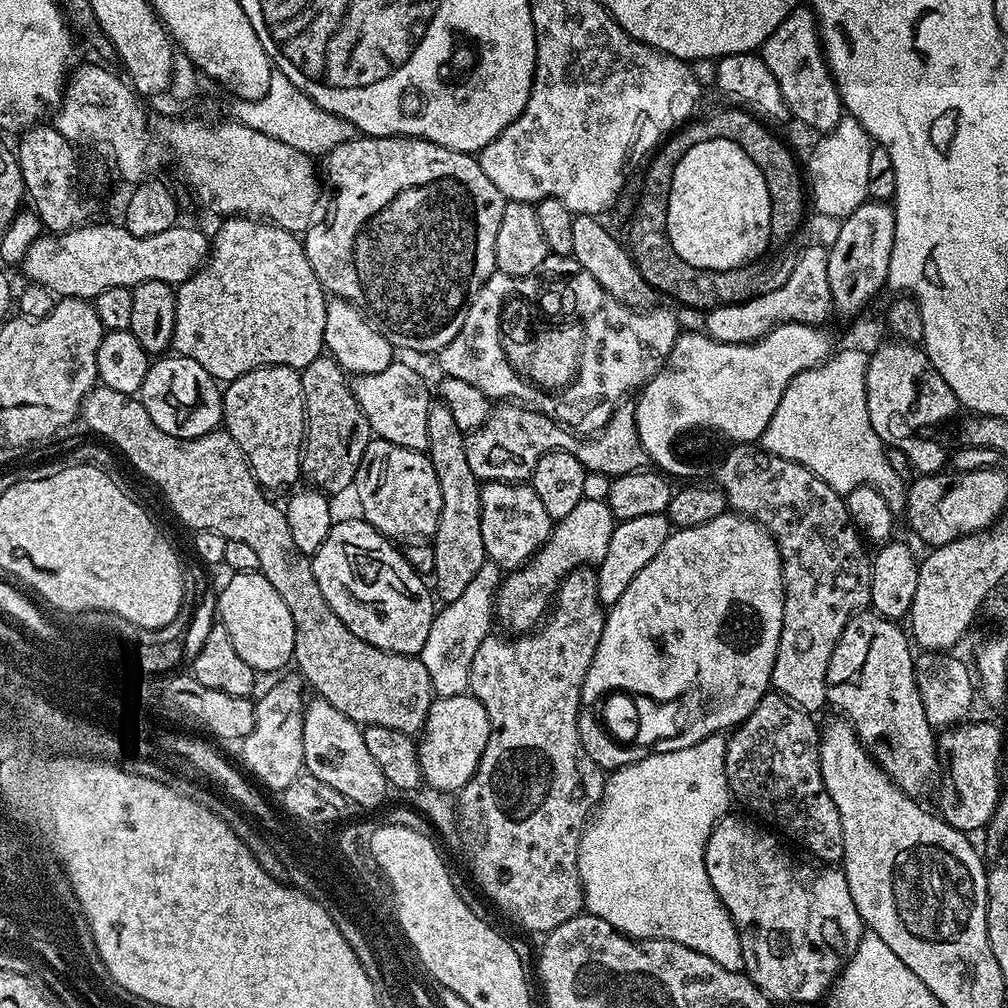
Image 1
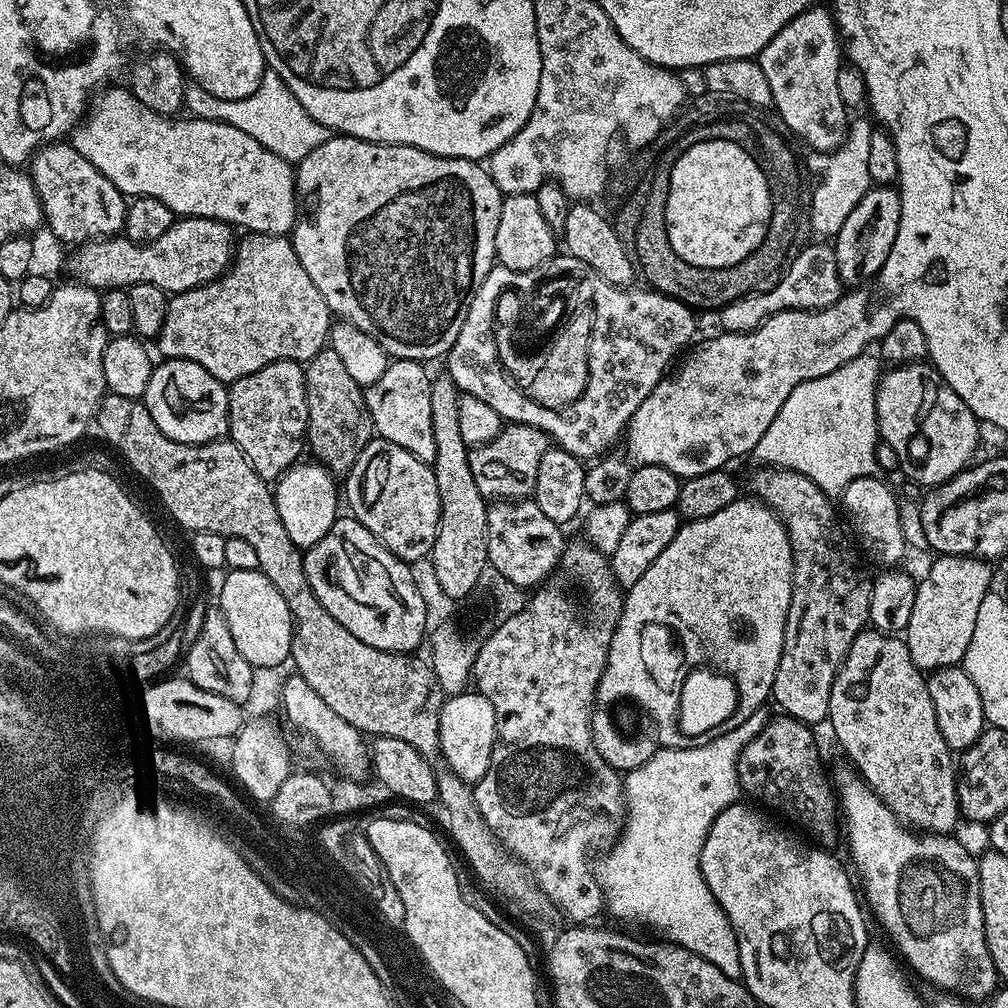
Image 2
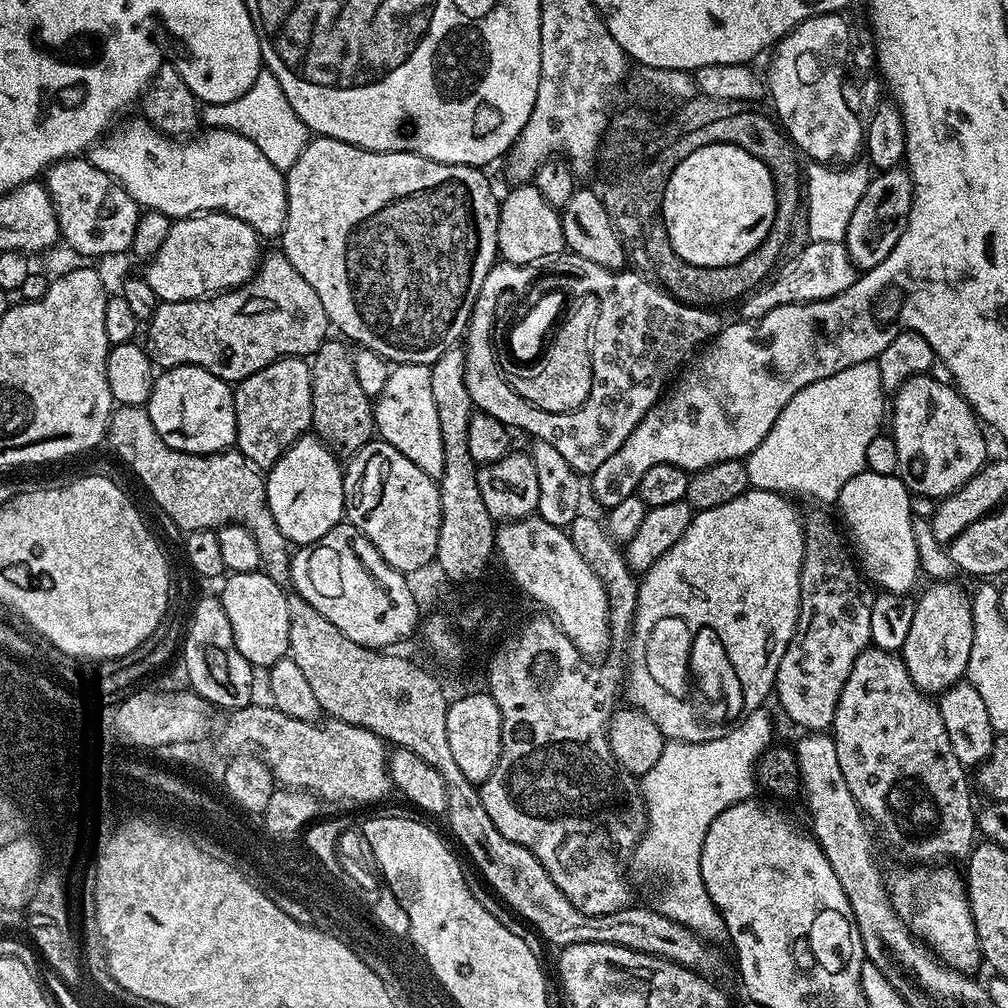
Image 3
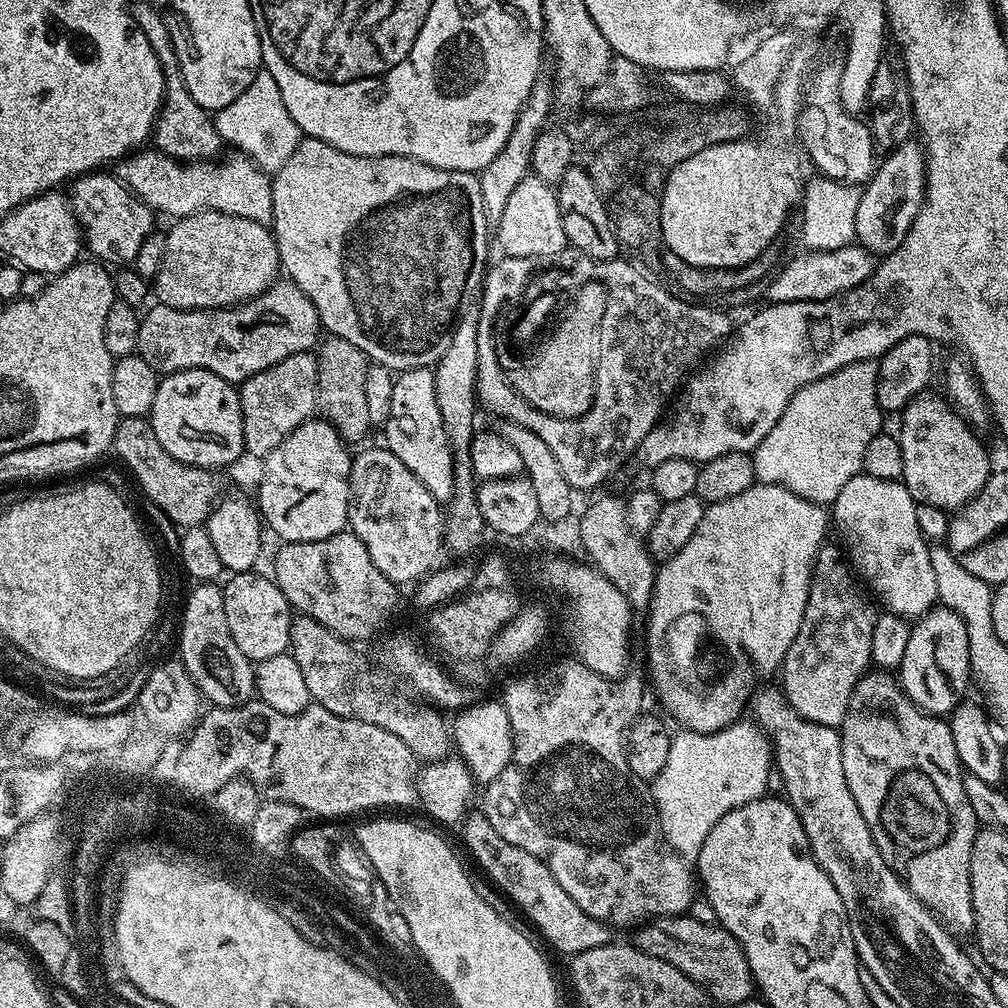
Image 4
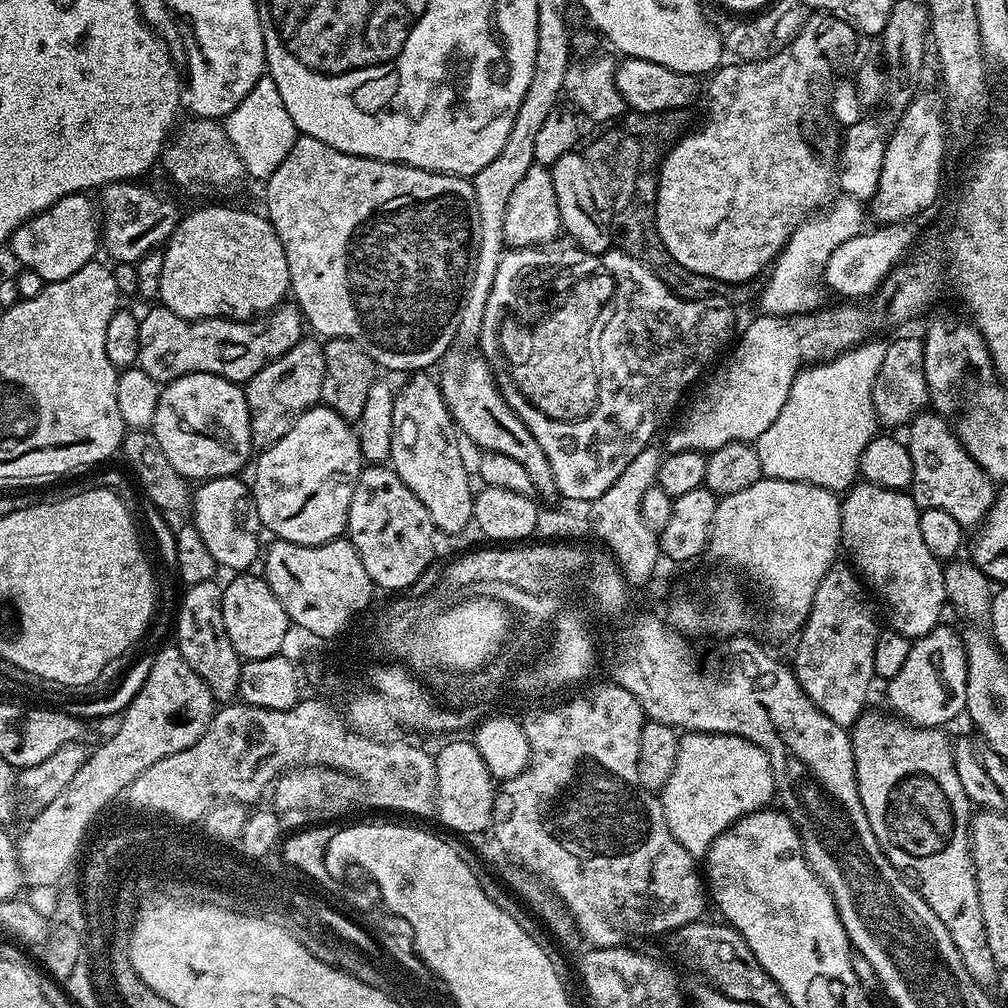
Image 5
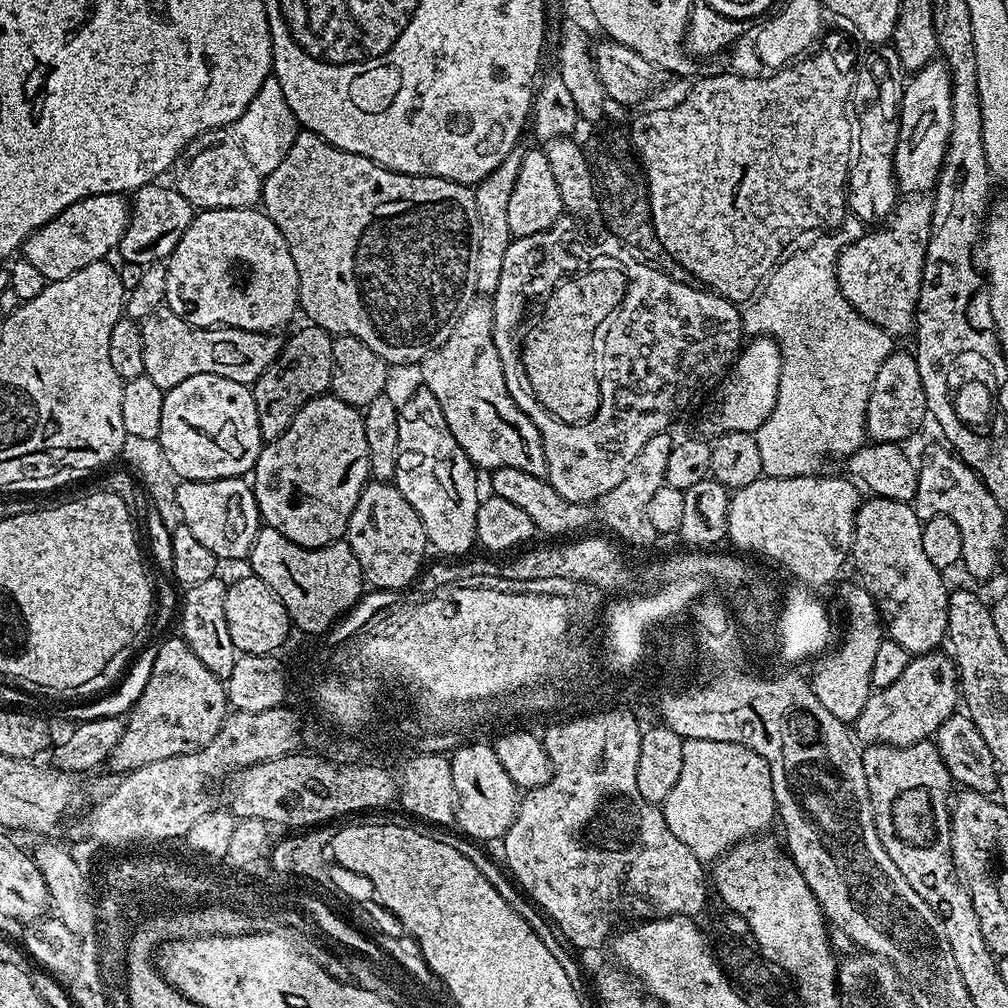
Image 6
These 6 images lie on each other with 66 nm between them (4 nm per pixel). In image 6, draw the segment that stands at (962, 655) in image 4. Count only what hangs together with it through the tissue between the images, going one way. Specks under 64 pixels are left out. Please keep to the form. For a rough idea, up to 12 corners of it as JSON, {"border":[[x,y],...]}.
{"border":[[949,653],[913,655],[854,721],[861,745],[935,737],[961,703]]}

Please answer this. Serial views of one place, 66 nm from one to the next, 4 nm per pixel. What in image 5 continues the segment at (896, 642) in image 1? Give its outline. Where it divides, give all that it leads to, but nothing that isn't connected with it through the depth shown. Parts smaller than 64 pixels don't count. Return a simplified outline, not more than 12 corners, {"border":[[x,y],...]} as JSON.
{"border":[[861,718],[858,798],[981,986],[970,805],[940,728]]}

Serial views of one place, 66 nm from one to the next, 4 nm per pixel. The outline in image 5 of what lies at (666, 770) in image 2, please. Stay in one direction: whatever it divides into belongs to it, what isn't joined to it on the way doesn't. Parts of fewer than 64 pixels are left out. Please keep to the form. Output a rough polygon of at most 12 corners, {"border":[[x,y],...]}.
{"border":[[684,732],[659,793],[691,856],[773,803],[766,754]]}

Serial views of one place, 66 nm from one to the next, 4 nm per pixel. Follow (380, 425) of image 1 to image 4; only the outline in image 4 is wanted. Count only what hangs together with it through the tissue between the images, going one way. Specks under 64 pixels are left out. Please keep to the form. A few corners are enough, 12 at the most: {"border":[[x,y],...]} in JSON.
{"border":[[431,367],[399,373],[383,443],[437,502],[452,447]]}

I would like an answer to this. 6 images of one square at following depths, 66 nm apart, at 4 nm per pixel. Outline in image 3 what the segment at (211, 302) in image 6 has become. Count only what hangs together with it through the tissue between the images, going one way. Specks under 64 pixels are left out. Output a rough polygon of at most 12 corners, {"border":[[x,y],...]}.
{"border":[[242,218],[169,223],[143,265],[157,301],[247,284],[261,237]]}

